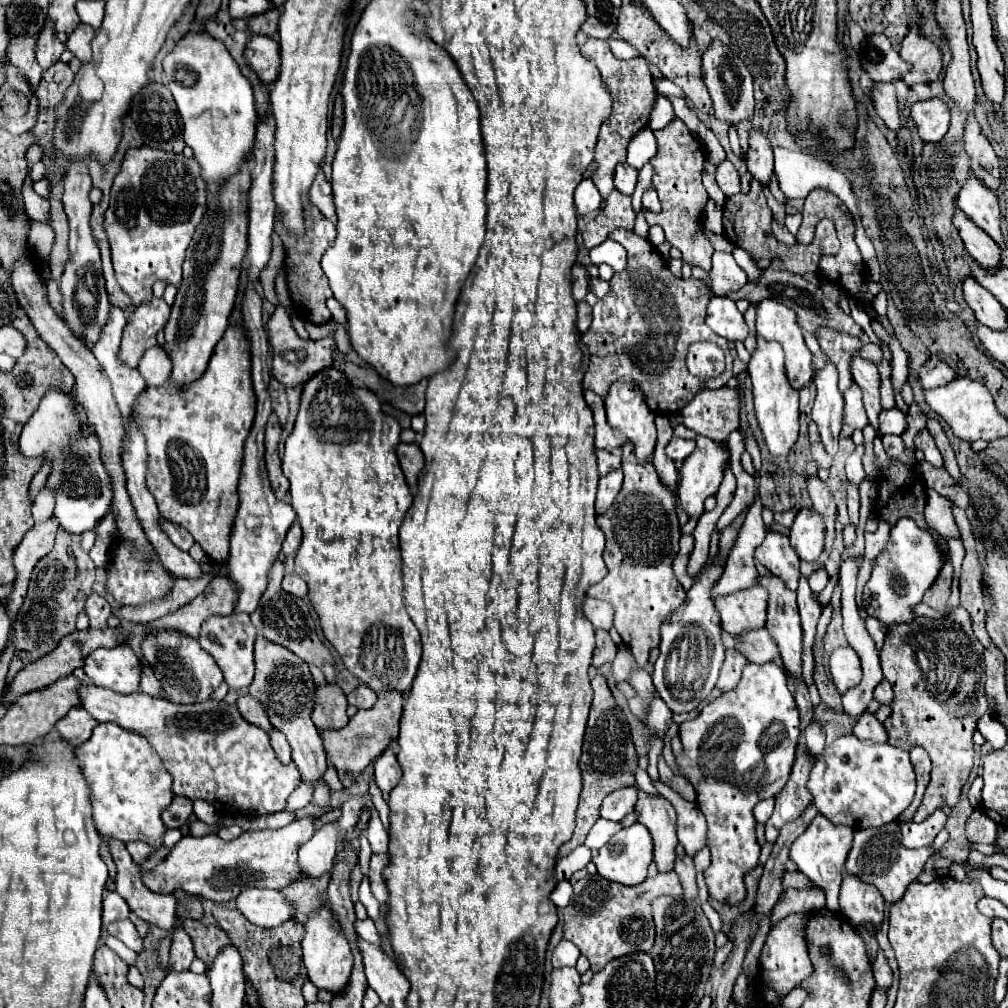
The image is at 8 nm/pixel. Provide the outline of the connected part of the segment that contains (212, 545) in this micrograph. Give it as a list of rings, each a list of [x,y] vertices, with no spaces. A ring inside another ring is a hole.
[[[230,325],[226,329],[224,337],[214,347],[214,353],[212,353],[212,359],[208,363],[208,369],[200,377],[200,381],[194,381],[192,385],[188,385],[182,391],[170,389],[170,383],[164,383],[162,387],[146,387],[142,391],[142,397],[138,399],[138,407],[136,409],[138,409],[138,425],[144,431],[146,447],[148,447],[148,477],[146,477],[146,483],[148,483],[148,489],[152,491],[152,495],[156,497],[160,515],[164,519],[170,519],[172,523],[182,525],[184,529],[188,529],[190,535],[194,537],[194,541],[206,551],[206,555],[212,561],[216,561],[216,563],[226,561],[230,531],[232,531],[232,523],[234,523],[234,517],[236,517],[236,511],[238,511],[238,479],[240,479],[244,443],[246,443],[246,437],[250,435],[250,429],[252,429],[252,423],[254,423],[254,411],[256,411],[256,395],[254,395],[254,389],[252,389],[252,379],[250,379],[250,345],[248,345],[248,339],[246,339],[246,333],[244,333],[242,325]]]

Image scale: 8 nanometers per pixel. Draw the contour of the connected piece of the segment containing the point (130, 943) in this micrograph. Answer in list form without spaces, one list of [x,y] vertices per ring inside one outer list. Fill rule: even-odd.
[[[124,919],[124,921],[116,921],[116,923],[112,923],[112,925],[108,927],[108,931],[110,931],[110,935],[114,935],[116,939],[120,939],[126,947],[130,947],[130,949],[136,951],[136,953],[140,953],[140,951],[144,949],[142,937],[138,935],[138,931],[136,931],[136,927],[132,925],[130,919]]]

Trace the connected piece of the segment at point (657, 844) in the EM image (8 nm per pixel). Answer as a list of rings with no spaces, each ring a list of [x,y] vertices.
[[[638,789],[638,801],[634,811],[638,813],[638,823],[650,829],[654,841],[654,861],[658,871],[672,871],[674,865],[674,849],[678,845],[676,839],[676,811],[670,801],[660,795],[650,795]]]

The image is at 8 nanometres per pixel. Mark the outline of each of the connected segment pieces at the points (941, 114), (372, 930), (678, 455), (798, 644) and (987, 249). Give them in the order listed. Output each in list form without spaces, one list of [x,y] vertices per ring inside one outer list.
[[[926,99],[912,105],[910,117],[922,141],[940,141],[950,125],[950,113],[942,99]]]
[[[372,919],[357,920],[356,931],[358,931],[358,935],[360,935],[364,941],[368,939],[370,943],[374,943],[374,945],[380,947],[380,935],[378,935]]]
[[[672,437],[670,443],[666,445],[666,455],[672,461],[684,461],[692,451],[694,451],[696,443],[694,439],[680,439],[680,437]]]
[[[774,575],[760,577],[758,583],[770,591],[766,629],[780,647],[784,669],[798,681],[804,681],[802,679],[804,645],[802,645],[802,625],[798,615],[796,591],[786,589],[786,585],[782,585],[782,581],[778,581],[778,577]]]
[[[956,207],[952,221],[966,245],[966,251],[974,257],[974,261],[978,261],[982,267],[1000,265],[1000,247],[996,245],[996,241],[986,231],[980,231],[978,225],[974,225],[966,217],[966,213],[962,213],[962,209]]]

